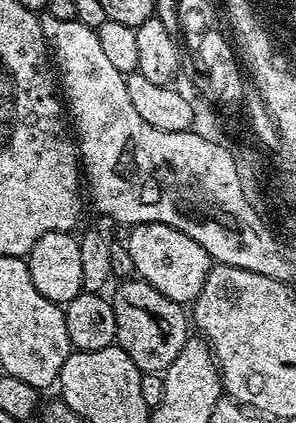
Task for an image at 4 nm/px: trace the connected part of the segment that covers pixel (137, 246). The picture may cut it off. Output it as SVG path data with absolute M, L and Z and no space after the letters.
M137 223L128 235L128 259L137 276L145 279L158 293L170 297L170 301L181 305L195 303L198 293L202 293L202 285L214 265L214 261L194 241L194 237L186 237L178 229L161 223Z

